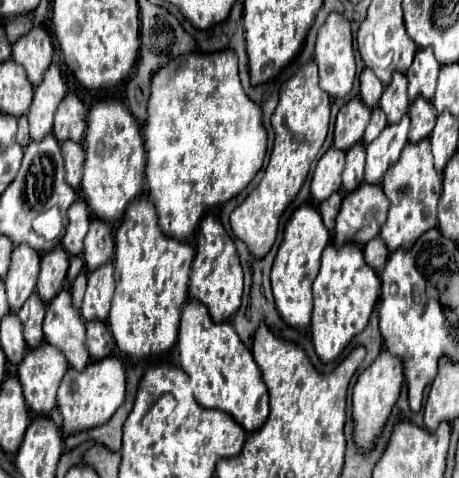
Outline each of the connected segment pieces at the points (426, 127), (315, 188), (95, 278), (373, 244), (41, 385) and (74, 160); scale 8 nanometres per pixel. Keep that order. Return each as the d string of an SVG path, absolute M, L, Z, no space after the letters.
M413 99L409 105L409 117L411 117L409 141L417 143L433 131L437 111L433 111L433 105L425 103L425 99Z
M329 147L327 153L317 161L317 167L311 179L311 195L315 203L325 201L331 193L341 189L343 169L345 169L345 151Z
M105 263L103 267L89 273L87 279L87 293L81 305L81 315L85 321L101 319L105 321L111 307L111 297L115 291L115 279L113 279L113 265Z
M377 237L377 239L371 239L371 241L363 247L363 255L365 255L365 261L367 261L377 273L381 273L383 267L385 267L385 263L387 263L389 251L387 251L383 239Z
M41 343L37 349L29 349L19 365L17 377L21 381L25 401L31 411L39 415L49 415L55 409L57 387L69 369L69 363L57 347Z
M63 141L61 143L63 159L65 159L65 171L67 171L67 183L71 187L77 187L83 175L83 147L75 141Z

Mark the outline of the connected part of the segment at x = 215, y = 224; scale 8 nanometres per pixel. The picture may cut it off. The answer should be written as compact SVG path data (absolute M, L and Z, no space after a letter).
M207 213L199 225L197 255L195 255L193 271L191 271L189 295L201 301L209 309L209 315L215 321L227 321L233 315L233 311L239 309L241 293L243 293L243 269L239 263L237 247L233 239L227 235L227 231L223 229L221 221L213 217L211 213Z

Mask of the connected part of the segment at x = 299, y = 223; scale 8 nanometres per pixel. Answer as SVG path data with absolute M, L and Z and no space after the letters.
M305 203L295 213L285 225L283 241L277 251L275 263L273 263L273 273L271 273L271 285L273 285L273 297L277 303L277 309L283 317L283 321L291 327L307 327L311 321L311 309L313 309L313 299L311 299L311 283L319 271L319 259L321 251L325 245L331 241L329 231L321 223L321 215L315 209L315 205Z

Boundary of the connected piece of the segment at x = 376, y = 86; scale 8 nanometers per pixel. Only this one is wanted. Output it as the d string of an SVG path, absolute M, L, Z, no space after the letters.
M369 67L363 69L359 81L361 81L361 93L359 93L359 97L361 97L363 103L367 103L369 107L375 107L375 105L379 103L381 93L383 93L383 83L375 77L375 73L373 73Z

